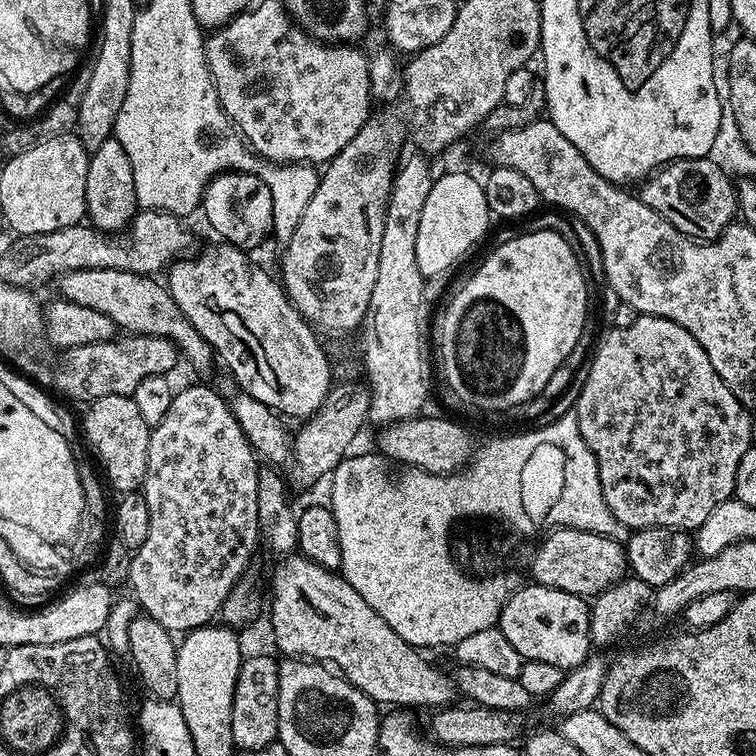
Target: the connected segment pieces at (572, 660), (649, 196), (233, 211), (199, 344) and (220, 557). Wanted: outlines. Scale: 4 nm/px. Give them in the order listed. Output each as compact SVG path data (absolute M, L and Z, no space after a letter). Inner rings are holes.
M528 582L525 588L517 592L515 589L509 595L498 626L525 661L550 662L550 666L565 670L574 669L588 659L594 647L589 601L535 582Z
M707 158L673 160L671 164L664 165L655 174L647 177L643 181L642 187L644 189L639 189L638 192L640 201L646 206L650 206L650 210L654 210L662 218L666 218L666 222L670 222L679 232L686 234L691 240L701 242L717 240L738 216L736 184L733 177L724 173Z
M221 172L213 178L204 191L203 212L209 226L220 235L217 237L241 250L253 250L274 232L274 202L270 198L270 186L266 186L266 182L253 172Z
M91 268L66 273L57 279L56 286L63 299L106 314L111 321L114 321L117 329L125 333L168 339L179 352L183 363L188 363L200 375L197 377L208 378L204 376L211 374L212 359L214 360L211 346L206 342L206 338L202 338L202 334L198 334L198 330L194 330L186 314L178 310L178 302L174 302L167 287L158 281L159 279L155 277L136 275L130 271Z
M196 382L189 388L184 388L173 395L170 402L170 410L166 410L166 418L158 422L148 433L148 461L146 462L146 474L142 485L142 494L146 498L146 506L150 510L150 530L146 534L146 542L142 542L140 548L131 553L130 572L128 584L132 588L131 595L137 605L147 615L153 616L158 623L166 626L173 634L187 634L196 628L211 625L217 619L220 607L226 602L230 590L240 581L241 576L249 571L252 555L256 552L256 544L261 543L260 523L258 522L258 474L261 465L258 456L253 449L242 426L234 418L229 401L223 400L212 388L207 388L207 383Z

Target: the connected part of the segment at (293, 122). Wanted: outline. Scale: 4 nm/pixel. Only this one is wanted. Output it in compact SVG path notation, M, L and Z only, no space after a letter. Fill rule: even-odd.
M276 2L276 4L253 3L251 8L239 12L224 27L215 29L205 39L204 57L208 63L208 72L211 74L212 81L216 87L218 102L222 106L222 110L227 114L232 127L244 137L245 144L260 159L273 164L327 165L329 160L333 160L340 153L342 146L346 146L346 142L350 142L350 138L354 138L354 134L358 134L358 130L362 130L362 126L367 122L370 113L373 111L374 97L372 94L372 83L370 82L370 70L368 69L369 57L367 55L363 56L356 49L356 46L353 46L351 43L326 44L312 39L303 28L292 22L292 17L288 15L287 8L280 2Z

